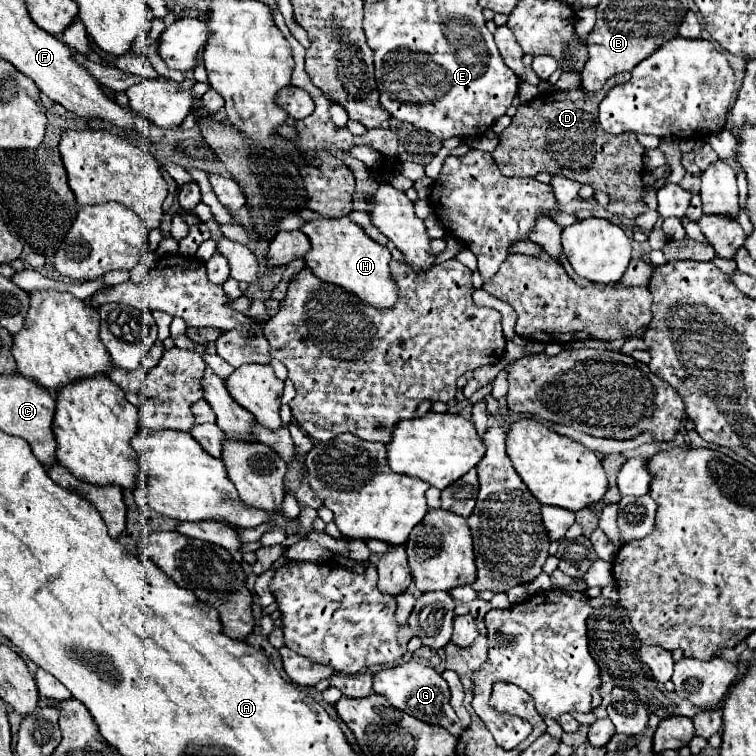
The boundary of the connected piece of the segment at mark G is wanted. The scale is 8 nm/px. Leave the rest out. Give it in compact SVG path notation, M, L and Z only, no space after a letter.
M405 662L399 666L391 666L391 668L383 668L373 676L373 690L381 696L385 696L395 708L417 716L419 720L427 722L427 724L435 724L445 728L447 732L451 732L453 736L461 734L461 722L455 714L455 710L449 704L449 688L447 682L441 678L441 674L421 662Z

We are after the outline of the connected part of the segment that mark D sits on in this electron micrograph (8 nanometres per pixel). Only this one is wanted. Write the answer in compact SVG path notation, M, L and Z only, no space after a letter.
M627 72L617 74L601 92L585 92L581 88L569 92L553 90L521 104L511 124L499 134L499 144L491 154L499 170L505 176L535 176L537 172L567 176L609 194L607 210L615 216L637 218L647 212L647 204L643 202L645 184L641 180L645 148L633 132L609 136L597 120L599 98L605 98L607 90L629 78Z

